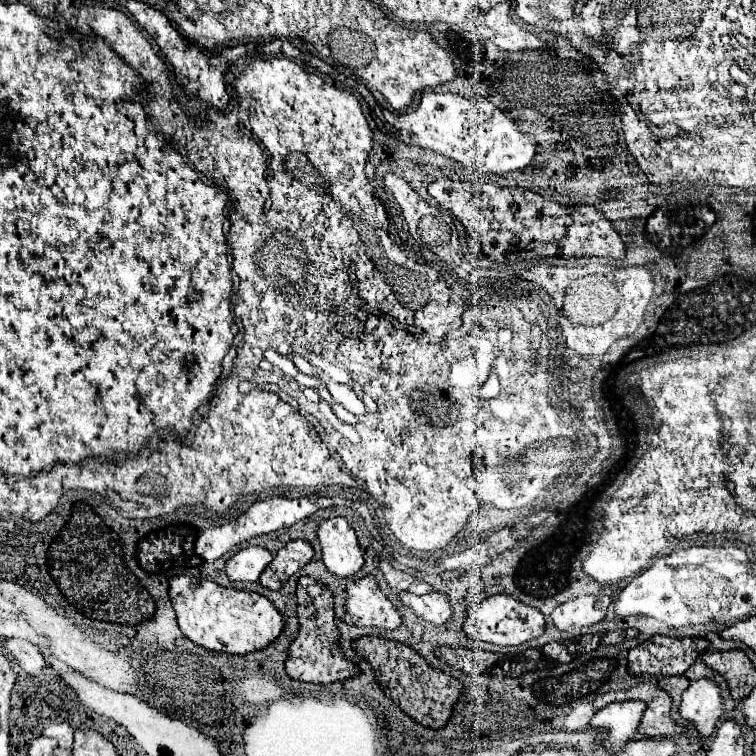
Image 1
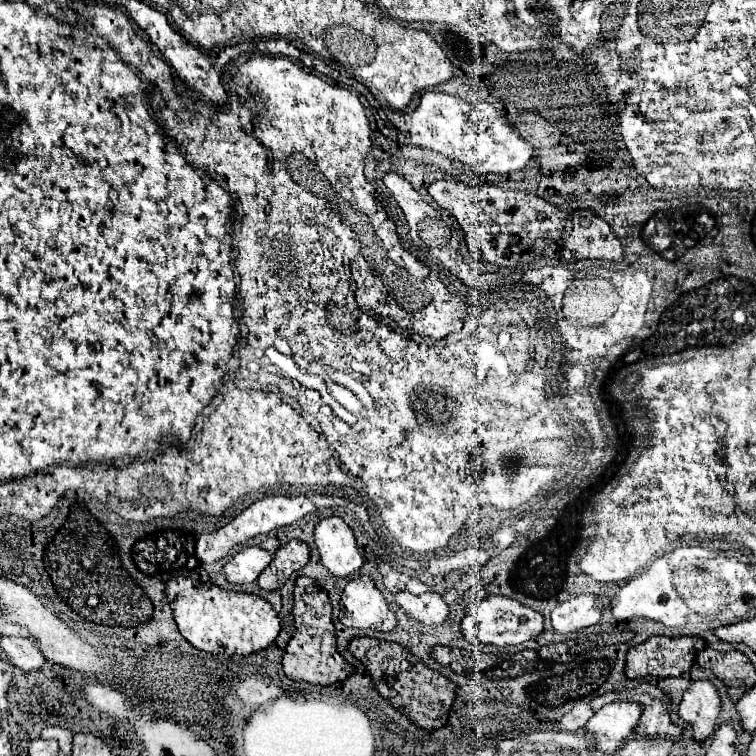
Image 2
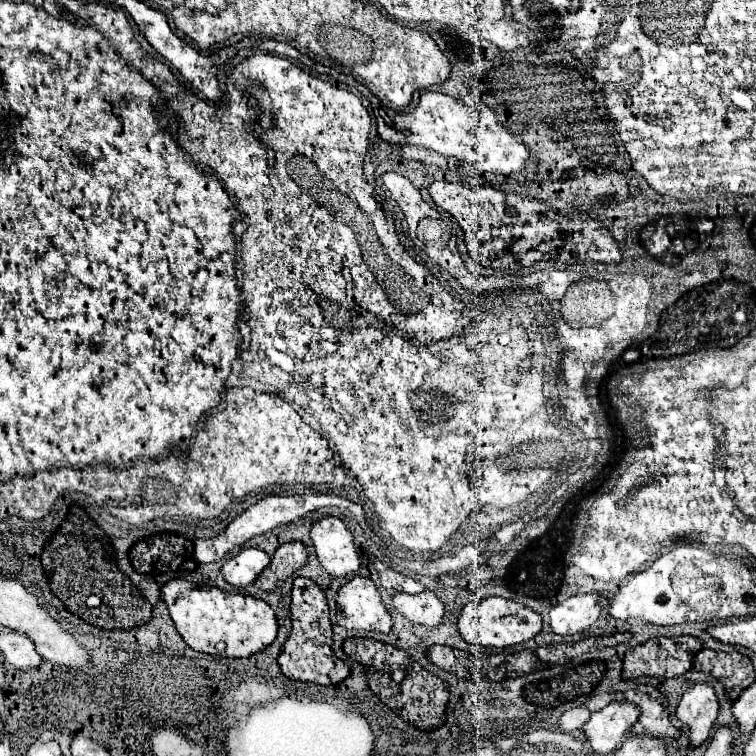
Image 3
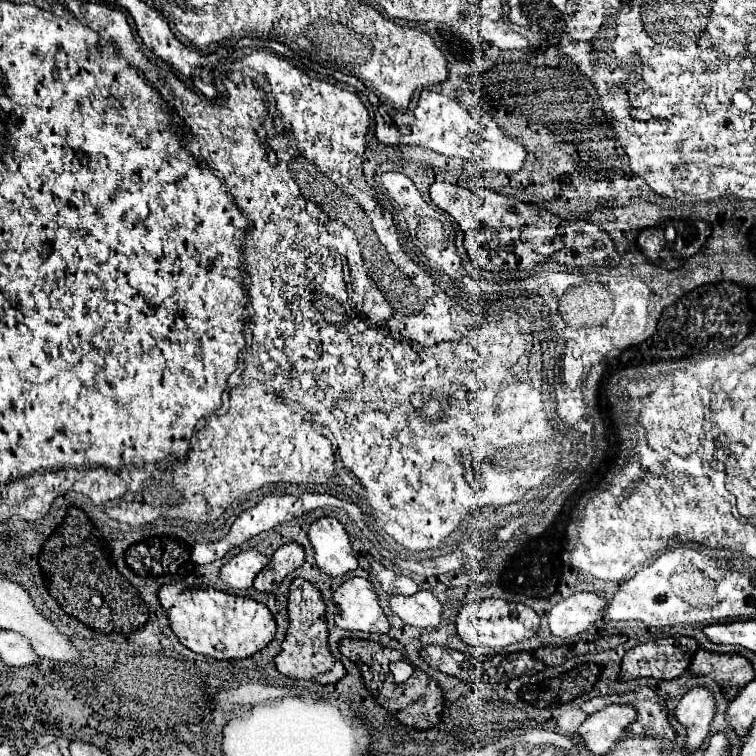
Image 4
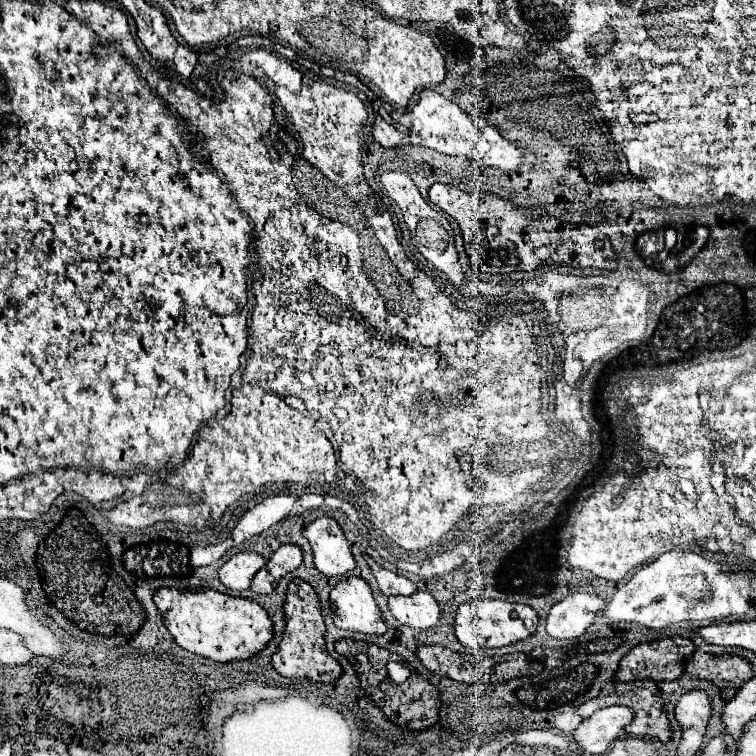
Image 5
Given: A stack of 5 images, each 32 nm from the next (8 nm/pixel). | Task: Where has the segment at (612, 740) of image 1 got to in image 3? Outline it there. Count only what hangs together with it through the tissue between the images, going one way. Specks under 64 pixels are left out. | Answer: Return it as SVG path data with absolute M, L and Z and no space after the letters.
M612 702L602 710L594 712L582 726L582 732L590 738L590 746L598 754L610 754L616 750L620 740L630 736L632 724L636 724L640 708L628 702Z

